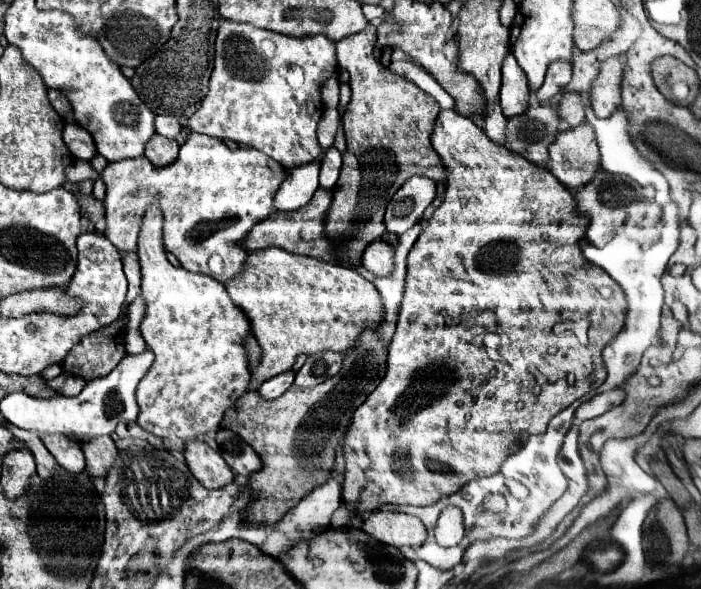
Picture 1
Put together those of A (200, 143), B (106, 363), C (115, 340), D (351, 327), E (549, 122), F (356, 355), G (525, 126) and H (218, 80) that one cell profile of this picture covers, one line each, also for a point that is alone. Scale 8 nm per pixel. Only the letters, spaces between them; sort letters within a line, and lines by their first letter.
A
B C
D
E G
F
H

